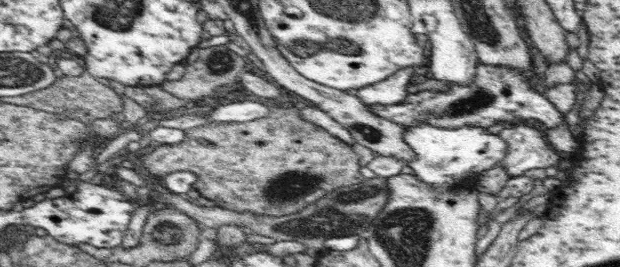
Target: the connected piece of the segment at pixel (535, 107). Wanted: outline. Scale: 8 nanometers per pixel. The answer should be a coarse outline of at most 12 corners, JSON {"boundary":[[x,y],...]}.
{"boundary":[[478,63],[467,85],[367,105],[410,128],[491,128],[563,116],[530,79]]}

